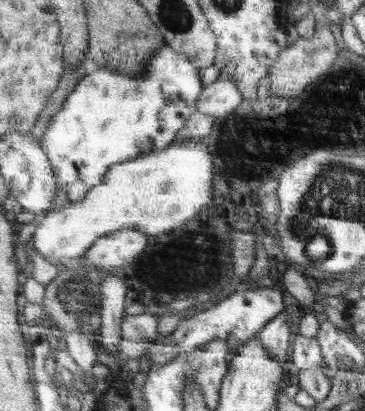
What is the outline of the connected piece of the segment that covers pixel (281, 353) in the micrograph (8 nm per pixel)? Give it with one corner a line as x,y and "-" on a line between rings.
285,306
282,312
270,319
266,326
257,334
261,339
262,346
271,354
276,362
285,364
288,361
288,350
290,344
290,317

